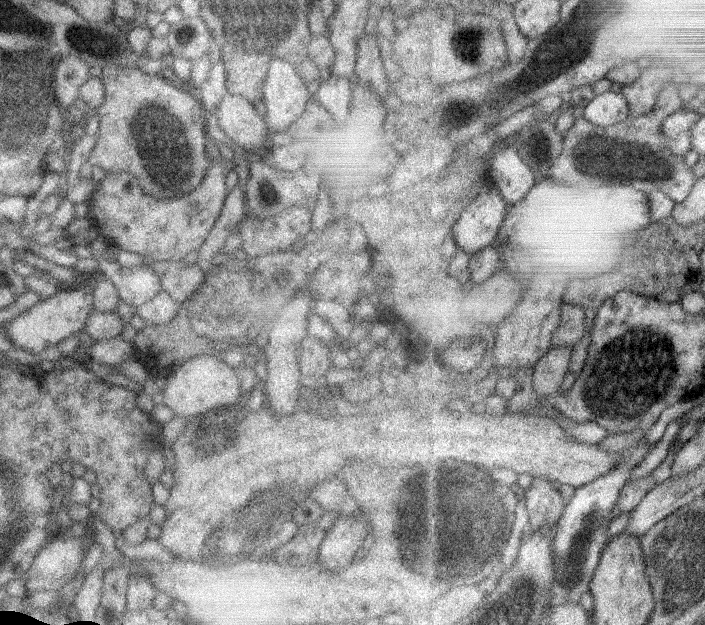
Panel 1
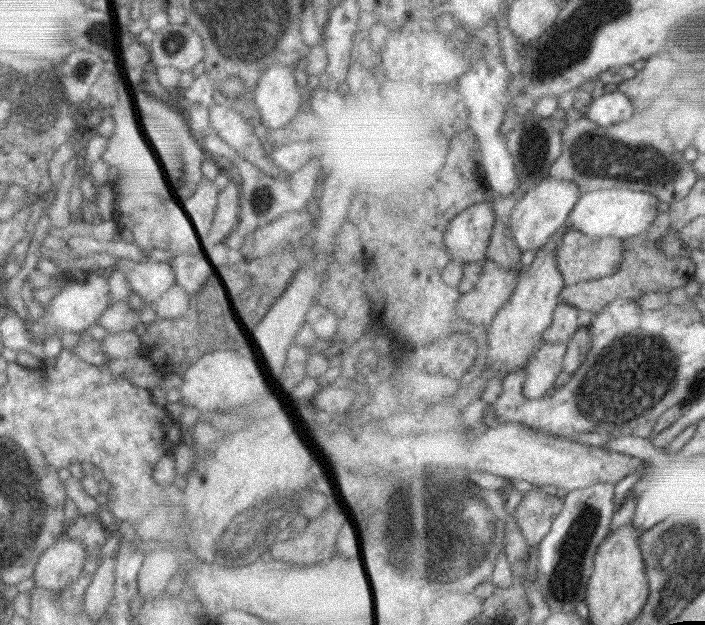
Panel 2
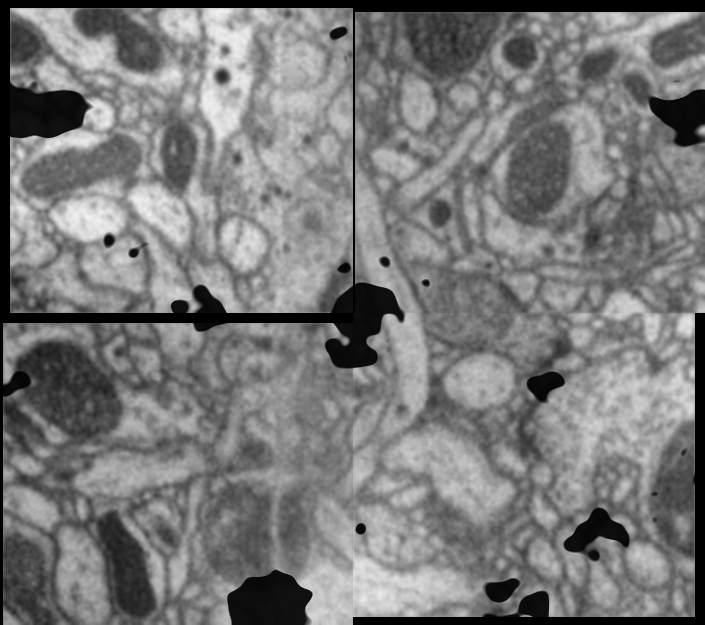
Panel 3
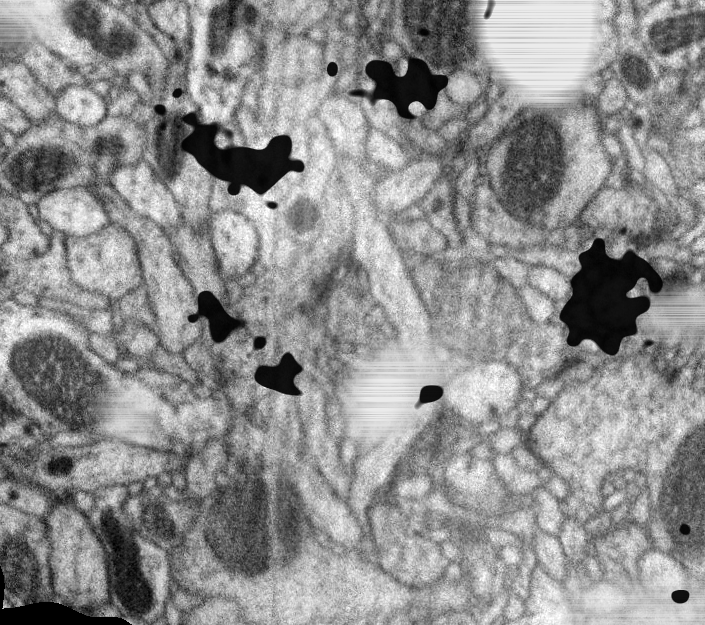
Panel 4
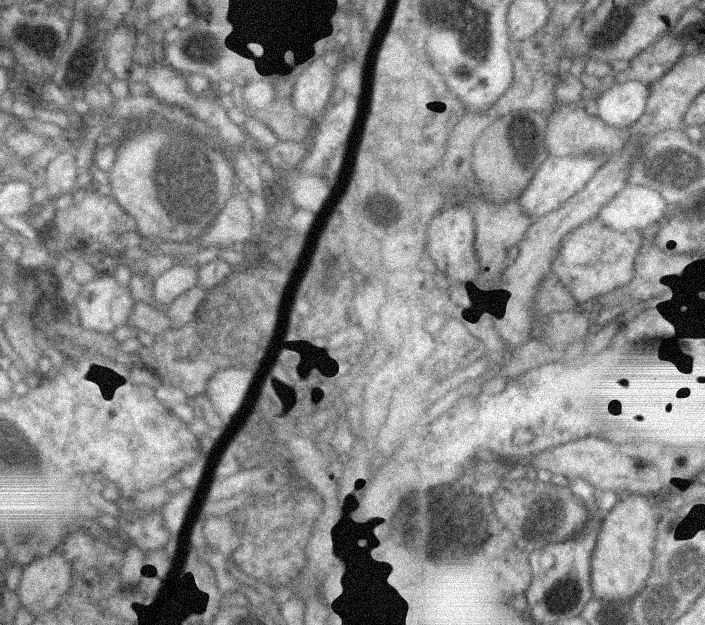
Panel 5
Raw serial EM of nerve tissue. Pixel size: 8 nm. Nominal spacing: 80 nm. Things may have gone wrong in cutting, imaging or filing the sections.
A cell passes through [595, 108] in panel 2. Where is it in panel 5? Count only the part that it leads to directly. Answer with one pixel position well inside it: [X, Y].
[622, 106]

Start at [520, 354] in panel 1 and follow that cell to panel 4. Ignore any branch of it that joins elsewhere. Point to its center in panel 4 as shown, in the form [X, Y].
[169, 296]

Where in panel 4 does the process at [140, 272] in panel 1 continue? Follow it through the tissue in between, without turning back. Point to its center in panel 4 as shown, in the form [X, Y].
[555, 285]

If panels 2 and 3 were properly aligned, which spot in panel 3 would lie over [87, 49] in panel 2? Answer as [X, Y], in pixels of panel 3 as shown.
[633, 67]

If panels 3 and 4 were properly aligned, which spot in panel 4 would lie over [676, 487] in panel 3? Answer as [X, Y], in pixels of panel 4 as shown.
[687, 495]

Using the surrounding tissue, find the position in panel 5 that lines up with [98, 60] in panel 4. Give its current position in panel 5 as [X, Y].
[602, 59]

